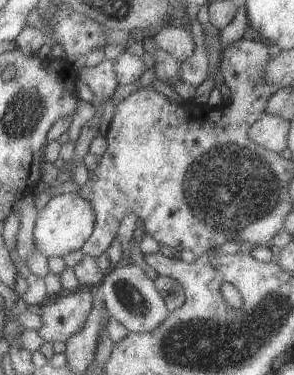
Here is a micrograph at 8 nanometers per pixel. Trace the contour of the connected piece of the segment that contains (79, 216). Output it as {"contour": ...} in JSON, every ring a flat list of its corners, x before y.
{"contour":[[76,192,52,197,46,207,39,211,39,215,34,239,36,239,37,249,40,249,49,259,53,256,64,258,66,253,82,250,96,229,96,211,92,203]]}

